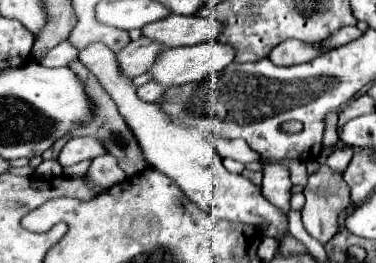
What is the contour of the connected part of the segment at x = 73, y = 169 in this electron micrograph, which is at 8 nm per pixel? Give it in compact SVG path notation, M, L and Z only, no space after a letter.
M84 160L84 162L78 162L78 164L70 166L70 168L64 168L64 174L66 174L66 176L70 176L70 178L76 178L76 176L84 176L84 174L88 172L90 164L92 164L92 160Z

